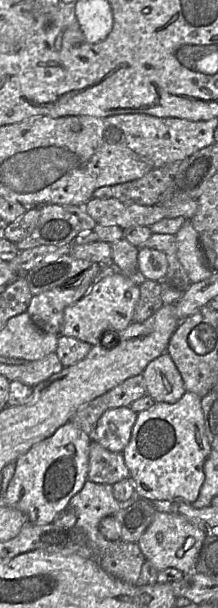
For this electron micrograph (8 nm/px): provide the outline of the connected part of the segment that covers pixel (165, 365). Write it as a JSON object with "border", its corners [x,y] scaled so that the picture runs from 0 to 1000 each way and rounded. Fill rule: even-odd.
{"border":[[[766,581],[697,592],[651,618],[674,648],[716,661],[798,664],[858,645],[826,612]]]}

